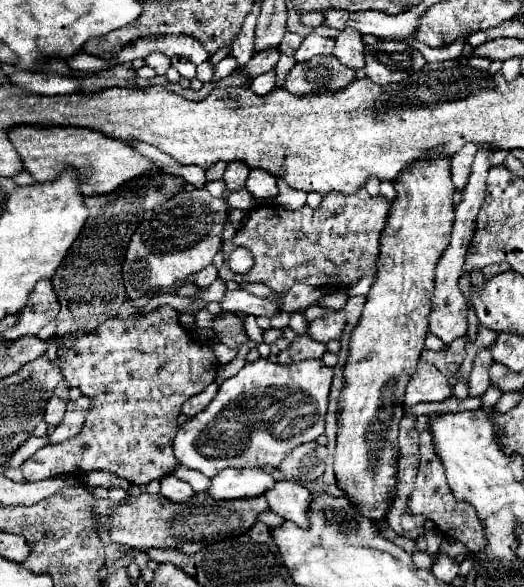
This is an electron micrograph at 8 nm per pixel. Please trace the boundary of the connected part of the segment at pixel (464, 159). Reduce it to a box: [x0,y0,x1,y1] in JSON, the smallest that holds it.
[452,143,478,189]

